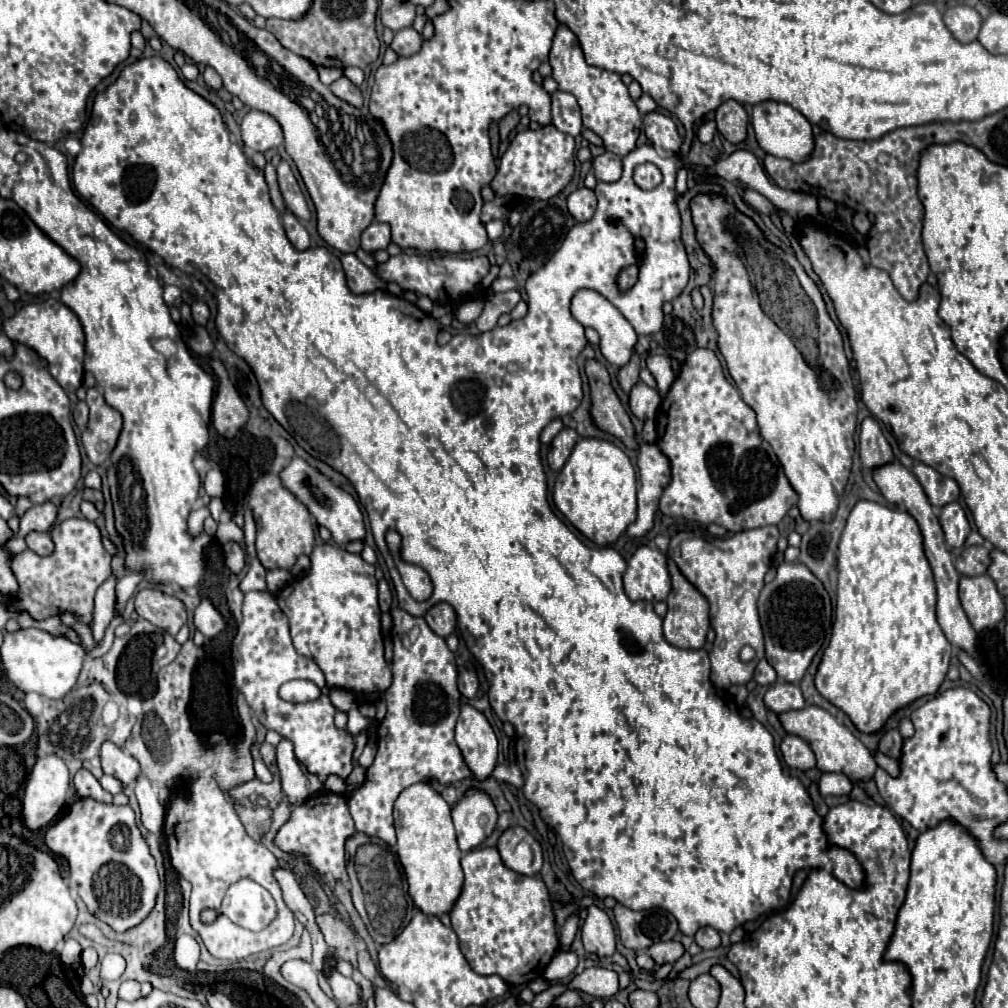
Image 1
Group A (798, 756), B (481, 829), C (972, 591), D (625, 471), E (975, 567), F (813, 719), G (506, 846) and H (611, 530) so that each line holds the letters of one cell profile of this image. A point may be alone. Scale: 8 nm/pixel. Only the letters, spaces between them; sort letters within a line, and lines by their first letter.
A
B
C
D H
E
F
G

